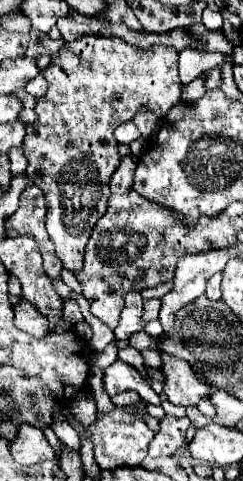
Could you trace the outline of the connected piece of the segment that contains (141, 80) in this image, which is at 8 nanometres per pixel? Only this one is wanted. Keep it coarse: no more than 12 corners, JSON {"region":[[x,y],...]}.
{"region":[[83,34],[41,70],[23,154],[69,270],[105,214],[113,130],[181,98],[173,46]]}

